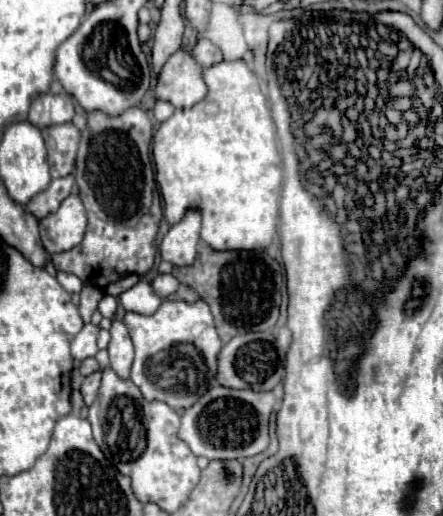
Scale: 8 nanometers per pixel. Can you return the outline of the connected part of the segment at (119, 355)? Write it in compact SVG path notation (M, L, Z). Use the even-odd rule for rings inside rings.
M112 319L108 353L110 353L110 367L120 377L126 379L130 375L130 367L132 367L132 359L134 359L134 347L132 347L126 325L122 321L118 321L118 319Z

